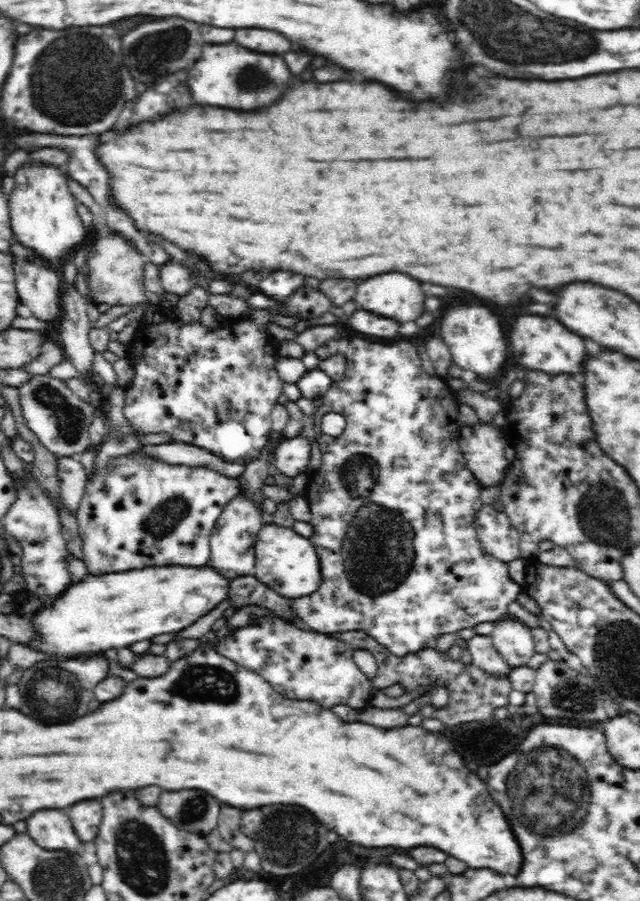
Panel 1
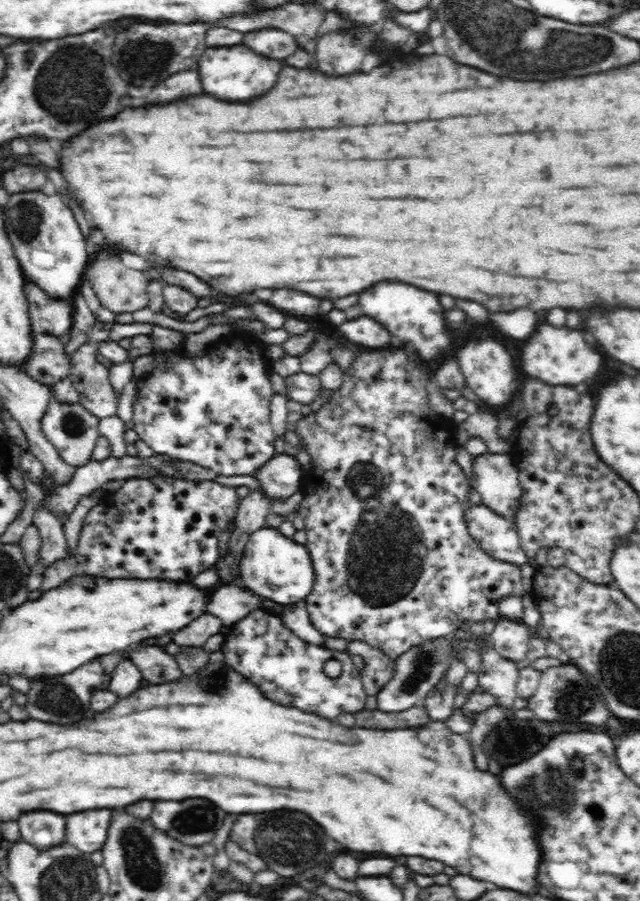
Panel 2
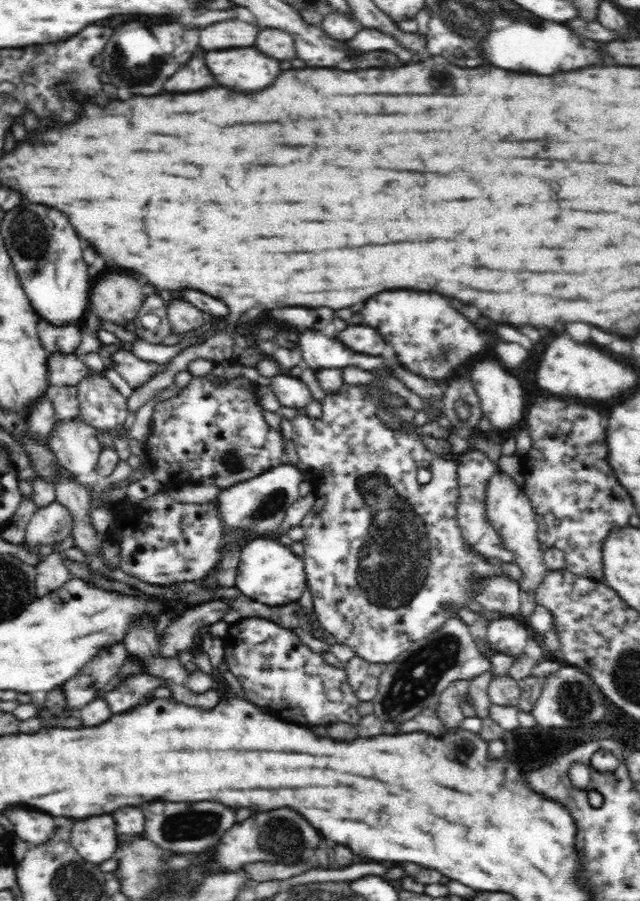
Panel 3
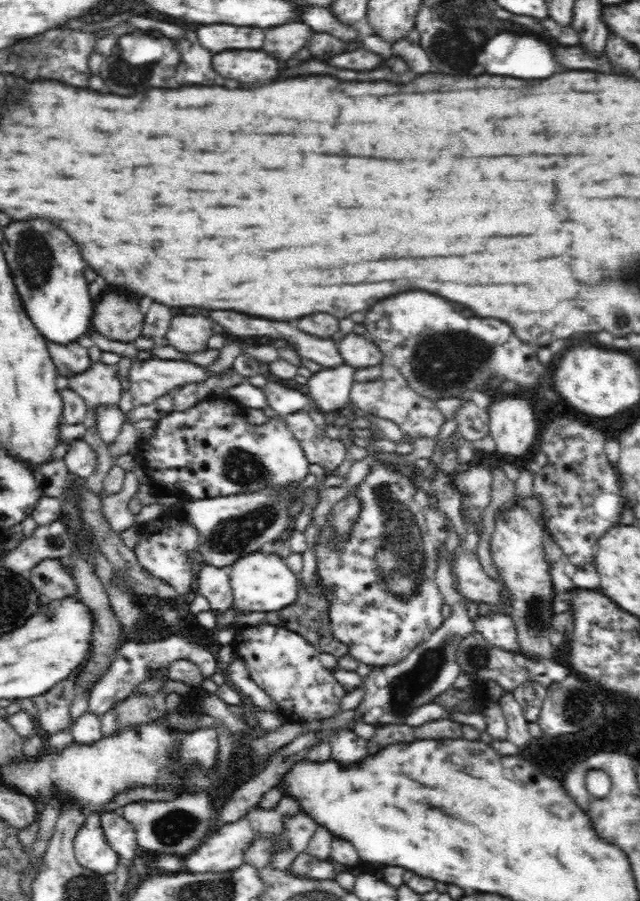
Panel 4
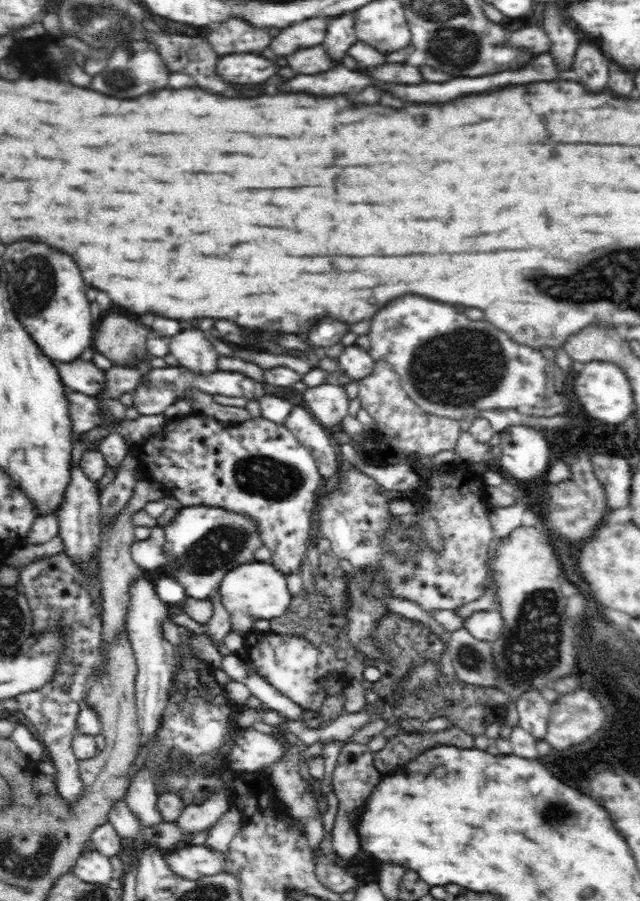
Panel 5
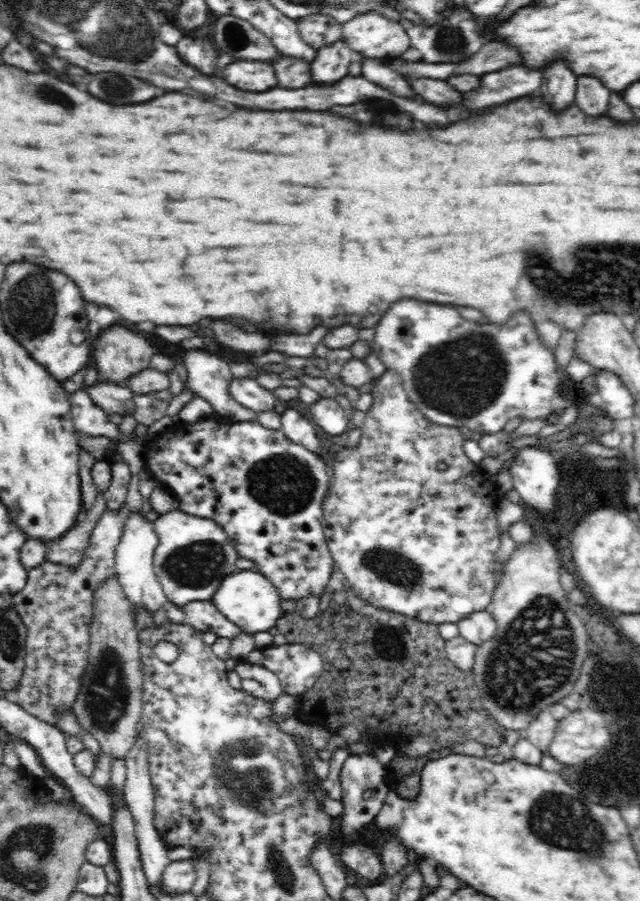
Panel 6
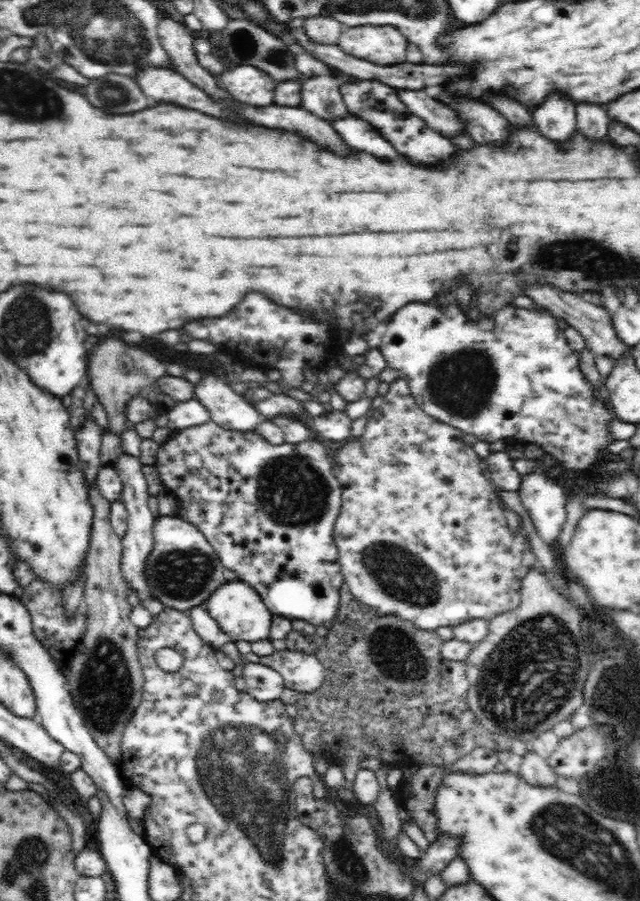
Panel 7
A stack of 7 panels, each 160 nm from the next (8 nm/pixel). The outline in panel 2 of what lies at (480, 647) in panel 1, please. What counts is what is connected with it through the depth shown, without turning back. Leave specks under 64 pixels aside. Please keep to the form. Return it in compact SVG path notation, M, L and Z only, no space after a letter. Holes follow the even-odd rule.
M490 638L487 641L478 641L484 648L489 648L482 657L481 671L478 680L482 690L496 696L496 706L512 708L517 697L517 682L519 670L514 661L500 656L492 646Z

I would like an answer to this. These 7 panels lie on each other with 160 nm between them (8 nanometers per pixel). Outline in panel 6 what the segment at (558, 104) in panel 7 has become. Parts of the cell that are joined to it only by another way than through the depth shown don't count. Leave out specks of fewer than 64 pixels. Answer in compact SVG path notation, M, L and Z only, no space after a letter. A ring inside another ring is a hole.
M554 62L544 72L540 92L548 92L548 100L552 100L552 104L568 104L568 100L574 100L576 76L564 62Z

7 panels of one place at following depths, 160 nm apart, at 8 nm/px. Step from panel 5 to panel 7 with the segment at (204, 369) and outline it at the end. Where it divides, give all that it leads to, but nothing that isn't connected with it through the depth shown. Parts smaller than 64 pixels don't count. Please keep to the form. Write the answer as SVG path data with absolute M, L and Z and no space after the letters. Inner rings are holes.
M204 376L202 382L196 384L196 394L209 410L211 420L229 432L256 433L256 428L268 420L218 376Z

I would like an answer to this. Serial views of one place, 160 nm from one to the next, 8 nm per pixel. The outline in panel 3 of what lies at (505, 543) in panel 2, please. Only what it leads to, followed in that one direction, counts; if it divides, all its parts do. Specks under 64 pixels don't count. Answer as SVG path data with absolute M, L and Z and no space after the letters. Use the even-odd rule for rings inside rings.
M470 450L458 456L458 478L462 481L461 500L457 507L457 519L460 530L464 538L468 540L468 544L472 544L474 550L484 553L484 556L499 558L506 563L514 561L512 552L504 549L500 535L494 530L487 517L485 509L486 492L491 476L495 472L495 464L481 451Z

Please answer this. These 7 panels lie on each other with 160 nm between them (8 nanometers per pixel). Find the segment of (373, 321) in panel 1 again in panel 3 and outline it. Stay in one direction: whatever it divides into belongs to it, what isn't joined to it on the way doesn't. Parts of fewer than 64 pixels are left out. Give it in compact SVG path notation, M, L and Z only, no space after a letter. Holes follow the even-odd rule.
M348 326L338 334L348 349L367 355L381 356L386 348L382 335L370 326Z

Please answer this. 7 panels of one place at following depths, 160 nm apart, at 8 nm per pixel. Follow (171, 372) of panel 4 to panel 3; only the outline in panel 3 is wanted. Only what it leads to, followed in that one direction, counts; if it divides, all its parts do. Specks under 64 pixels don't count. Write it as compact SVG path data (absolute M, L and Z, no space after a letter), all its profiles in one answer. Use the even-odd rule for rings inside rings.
M125 349L116 351L111 358L113 368L133 389L146 384L152 377L159 375L165 369L165 364L142 360L132 351Z

